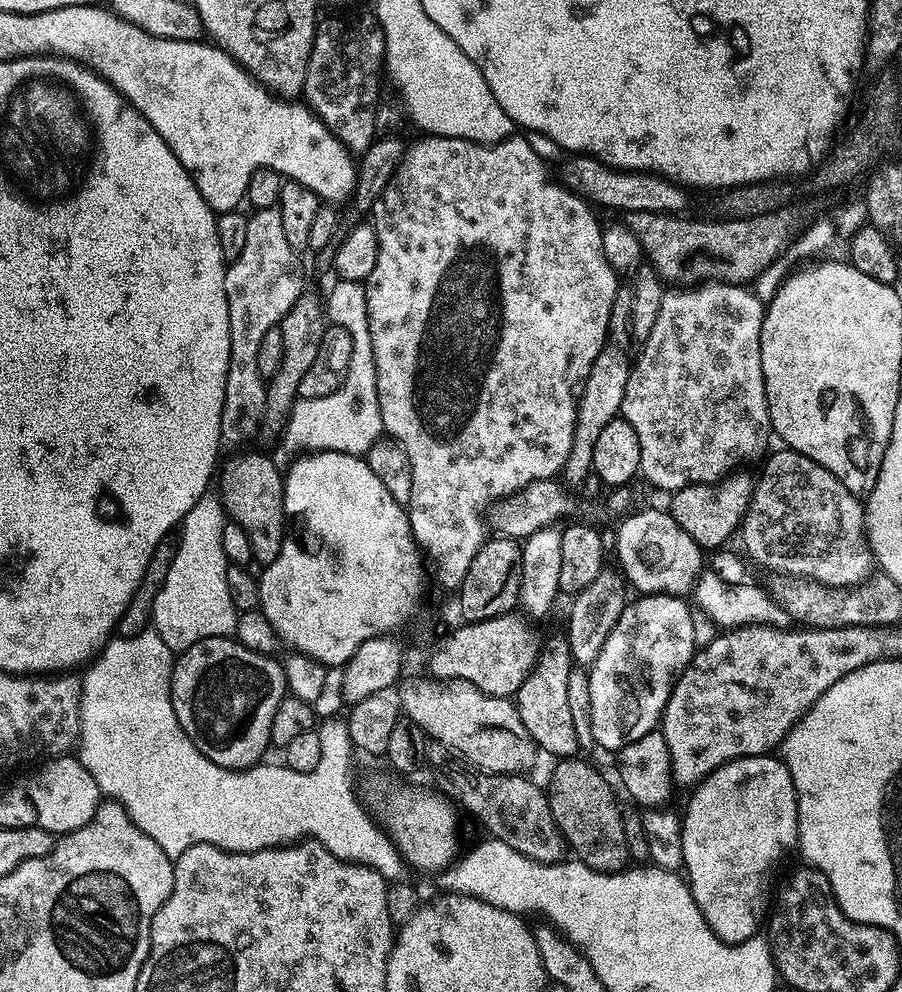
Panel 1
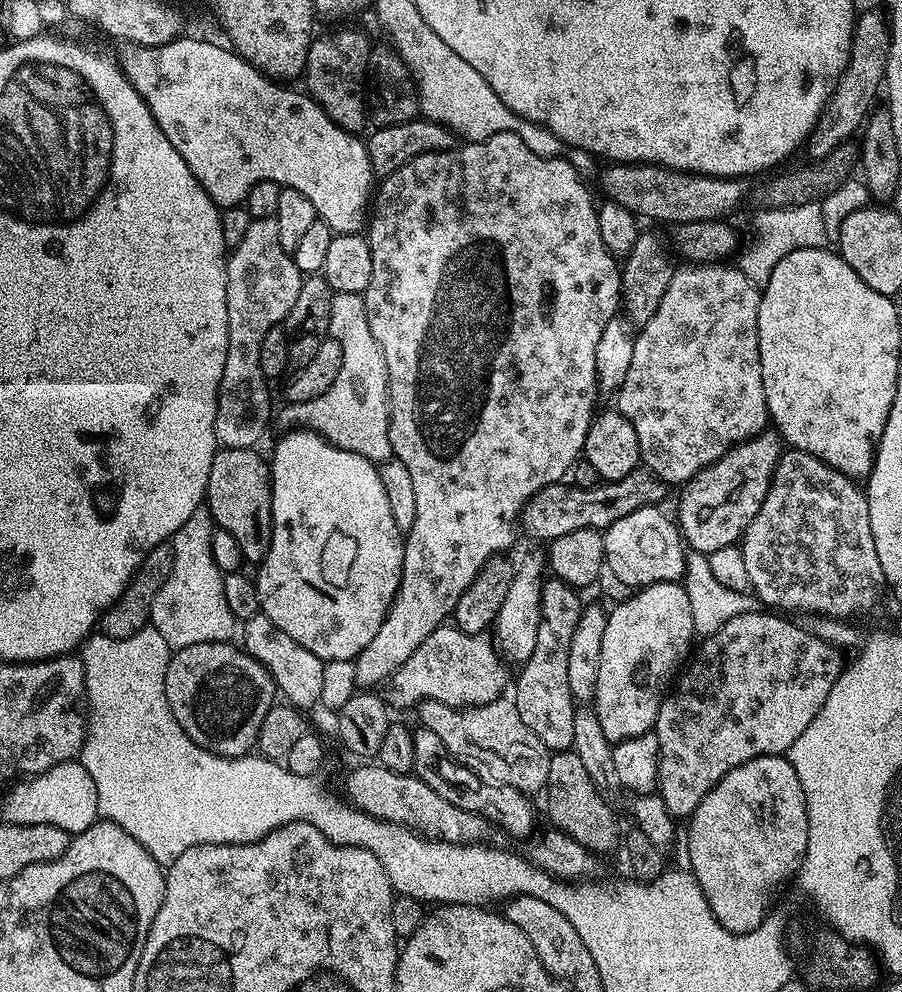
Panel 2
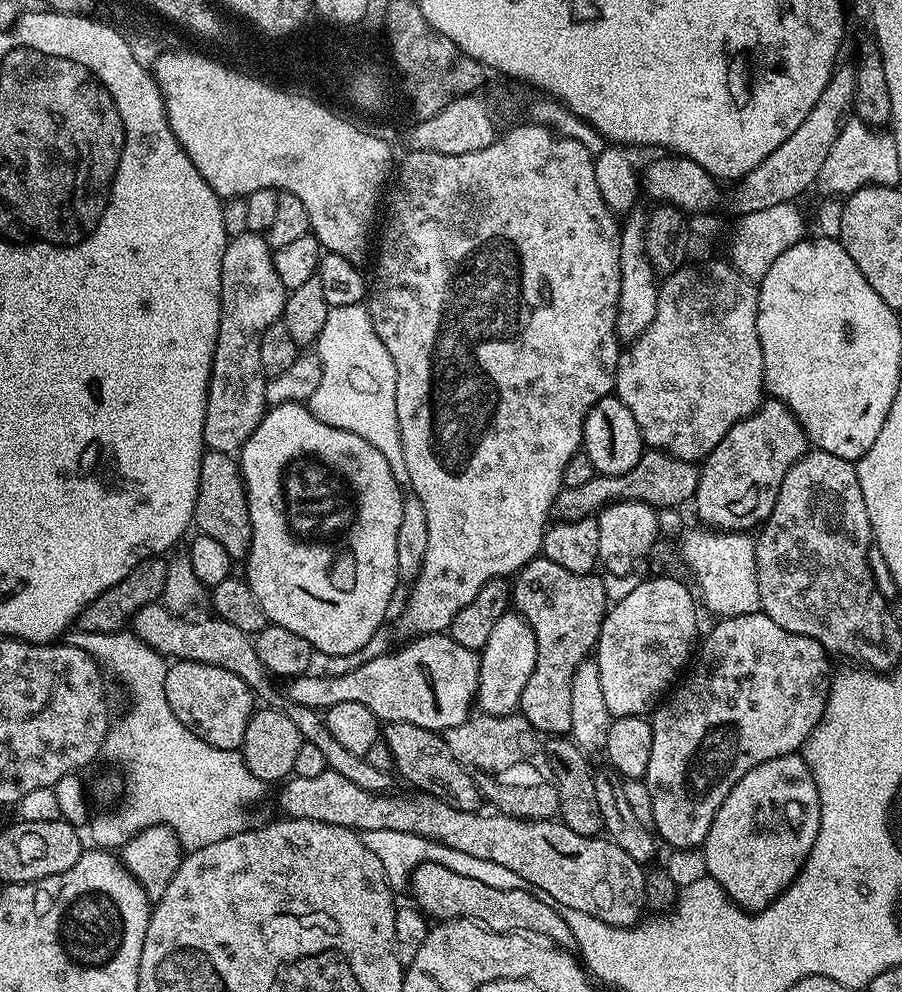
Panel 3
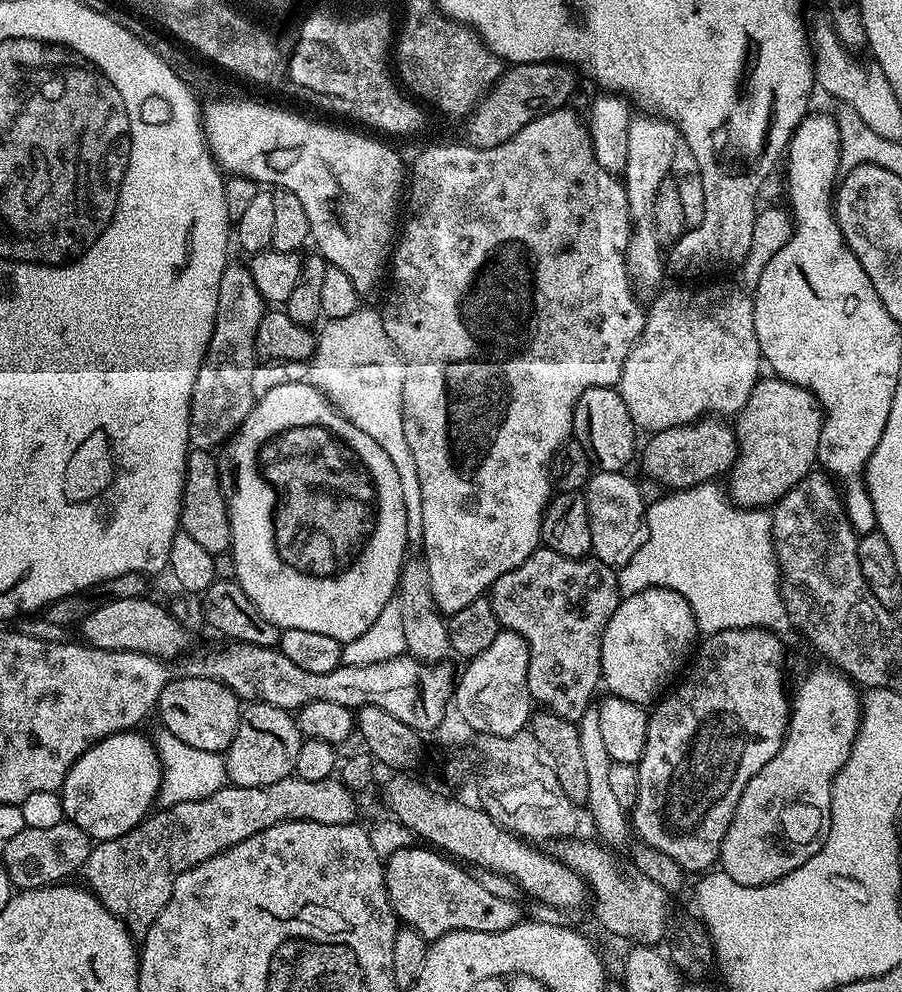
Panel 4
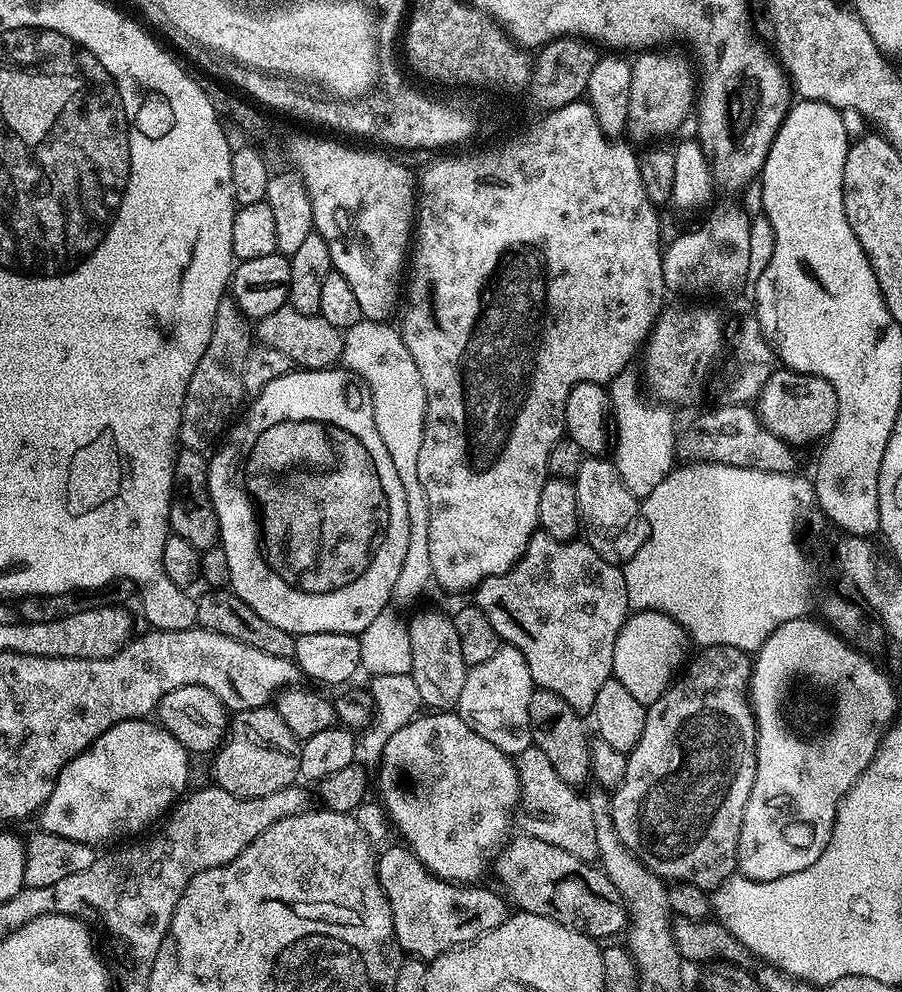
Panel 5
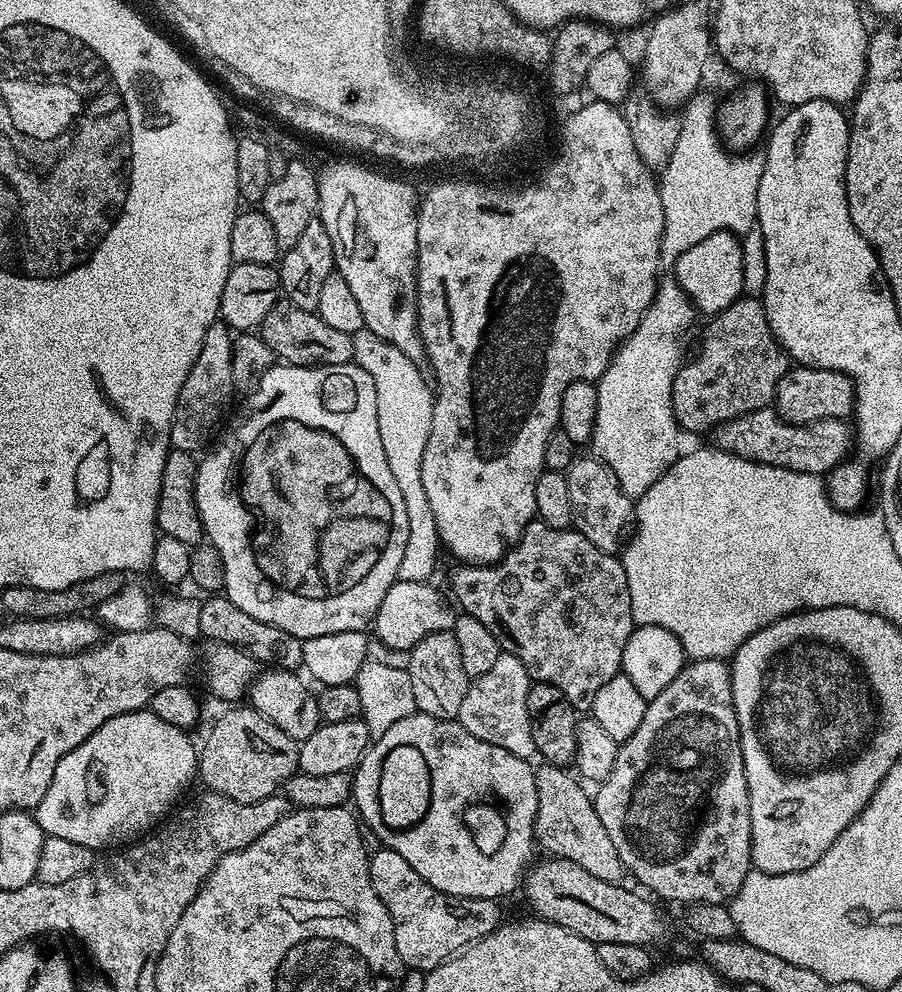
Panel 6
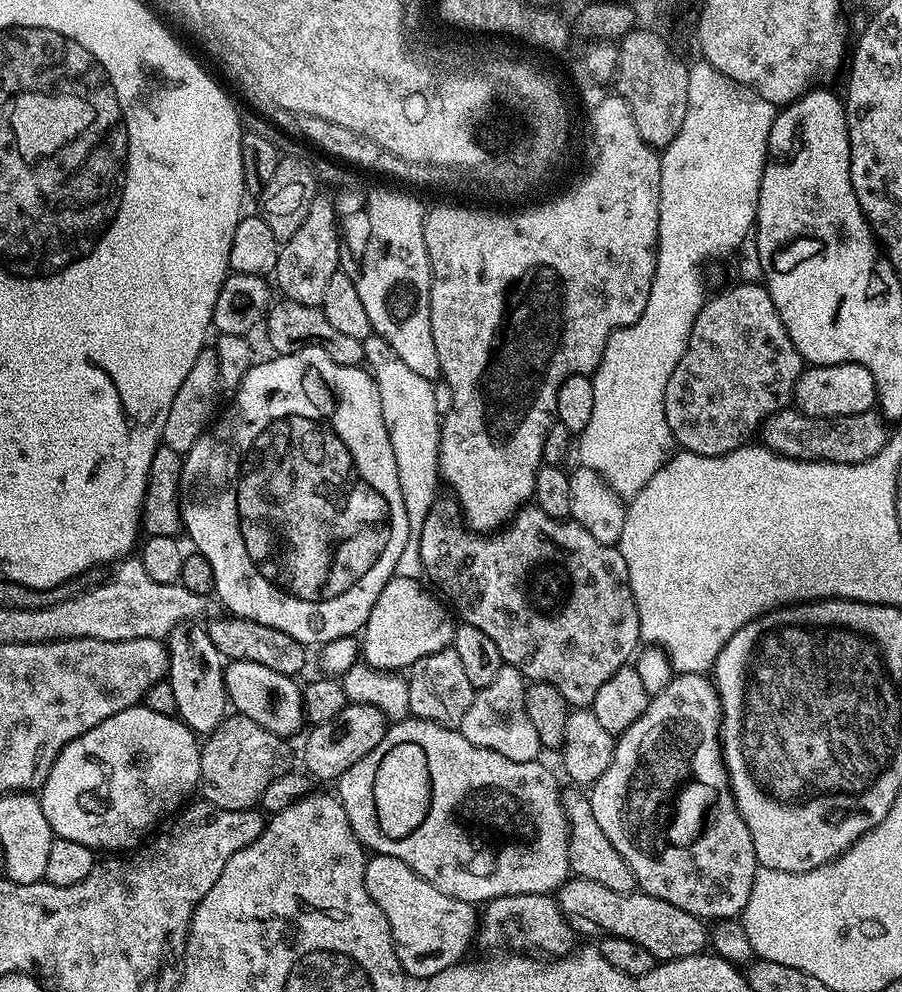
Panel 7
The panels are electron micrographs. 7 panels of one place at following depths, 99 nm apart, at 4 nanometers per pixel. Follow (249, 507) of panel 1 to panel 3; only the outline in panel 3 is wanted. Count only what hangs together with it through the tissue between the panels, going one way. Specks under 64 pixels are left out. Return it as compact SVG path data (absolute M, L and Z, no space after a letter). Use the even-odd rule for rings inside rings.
M205 451L200 463L200 485L192 518L195 527L200 527L197 528L199 535L214 538L233 560L247 557L252 541L248 493L240 477L239 463L229 453Z

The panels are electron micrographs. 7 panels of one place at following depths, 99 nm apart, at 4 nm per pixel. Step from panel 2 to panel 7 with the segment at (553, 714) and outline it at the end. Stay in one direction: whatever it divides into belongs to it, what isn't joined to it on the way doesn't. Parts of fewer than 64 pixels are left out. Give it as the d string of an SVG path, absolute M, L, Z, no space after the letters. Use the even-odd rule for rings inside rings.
M535 506L521 507L520 511L512 517L510 526L495 534L473 534L467 527L462 526L462 517L455 507L440 507L433 507L432 512L426 514L426 522L422 526L420 549L422 550L424 576L427 579L432 579L440 587L439 595L451 605L455 615L463 623L478 626L478 630L482 630L482 634L488 635L493 640L494 646L498 646L498 654L503 658L507 667L517 668L524 676L525 681L546 682L550 686L554 686L554 690L558 690L558 694L562 694L562 698L566 698L566 702L573 709L591 709L594 694L598 694L598 689L637 655L642 644L638 606L634 602L630 574L626 570L626 558L622 558L619 547L598 542L598 538L593 538L583 526L571 518L555 520Z

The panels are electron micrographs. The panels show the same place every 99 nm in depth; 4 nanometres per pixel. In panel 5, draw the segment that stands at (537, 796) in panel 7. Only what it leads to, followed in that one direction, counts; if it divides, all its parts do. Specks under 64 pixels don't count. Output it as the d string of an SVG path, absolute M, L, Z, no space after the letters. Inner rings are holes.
M436 710L428 715L432 716L425 716L425 714L416 716L415 719L402 726L386 743L378 769L380 796L384 799L384 808L388 811L389 818L396 823L397 830L404 835L403 843L412 849L416 857L432 871L433 876L441 876L444 880L453 882L476 882L479 881L476 879L484 872L484 851L492 847L495 849L505 839L504 831L508 828L508 820L510 824L510 817L520 803L520 784L514 760L502 750L498 750L498 746L494 746L494 742L486 742L486 738L482 738L482 734L474 734L474 730L470 730L470 726L466 726L466 722L455 711Z

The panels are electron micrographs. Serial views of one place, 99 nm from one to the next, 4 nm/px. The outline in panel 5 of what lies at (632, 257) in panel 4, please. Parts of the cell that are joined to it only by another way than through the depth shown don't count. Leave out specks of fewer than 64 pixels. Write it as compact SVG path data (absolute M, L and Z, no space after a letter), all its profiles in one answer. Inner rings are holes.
M644 50L639 53L640 56L637 60L633 59L631 61L632 66L632 73L630 74L630 110L628 111L628 126L626 129L627 135L630 137L633 136L636 140L656 140L652 142L660 142L663 136L672 136L675 134L676 131L679 130L680 127L683 126L684 123L688 120L688 115L693 115L694 112L694 105L697 103L698 100L698 84L697 81L694 79L694 68L691 63L690 65L687 64L686 61L682 60L678 56L662 56L658 50Z

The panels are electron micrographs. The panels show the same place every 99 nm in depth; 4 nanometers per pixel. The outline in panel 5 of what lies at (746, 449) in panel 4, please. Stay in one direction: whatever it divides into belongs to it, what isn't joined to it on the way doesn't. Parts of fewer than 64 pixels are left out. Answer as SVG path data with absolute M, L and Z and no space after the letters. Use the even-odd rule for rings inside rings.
M780 366L772 371L770 378L766 378L766 386L762 386L754 408L766 430L770 430L787 444L799 446L812 444L815 440L823 441L832 431L838 414L838 398L830 382Z

